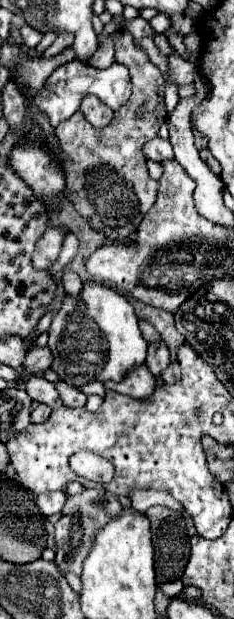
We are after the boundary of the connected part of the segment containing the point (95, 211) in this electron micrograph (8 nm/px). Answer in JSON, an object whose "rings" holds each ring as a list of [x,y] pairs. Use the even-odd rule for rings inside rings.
{"rings":[[[116,32],[114,44],[116,62],[130,70],[130,100],[114,114],[108,128],[96,130],[80,112],[76,112],[66,122],[58,124],[56,136],[66,156],[66,198],[96,232],[102,232],[108,240],[126,240],[136,232],[144,214],[154,206],[158,192],[158,180],[150,178],[146,170],[142,146],[158,136],[158,130],[166,120],[164,76],[158,66],[154,66],[138,46],[134,46],[130,34]]]}

